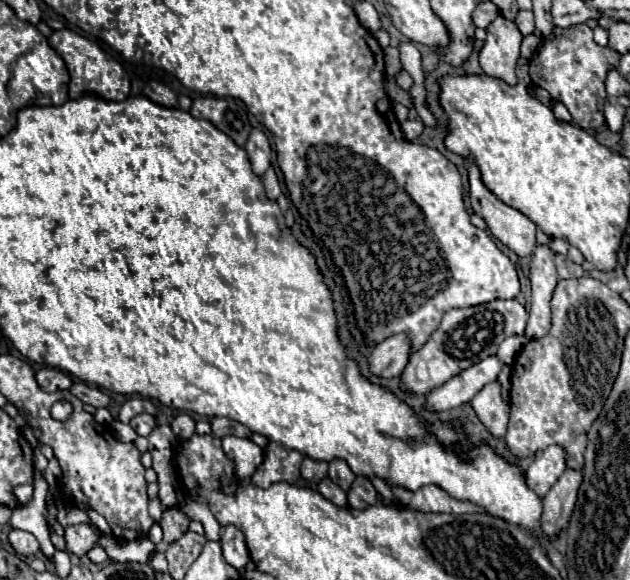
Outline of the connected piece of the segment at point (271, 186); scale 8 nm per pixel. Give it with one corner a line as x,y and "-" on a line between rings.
270,167
268,169
268,173
264,173
264,177
262,177
262,183
264,183
264,189
266,189
266,195
268,195
268,199
270,201
276,201
278,197
280,197
280,181
278,181
278,175
276,175
276,171

